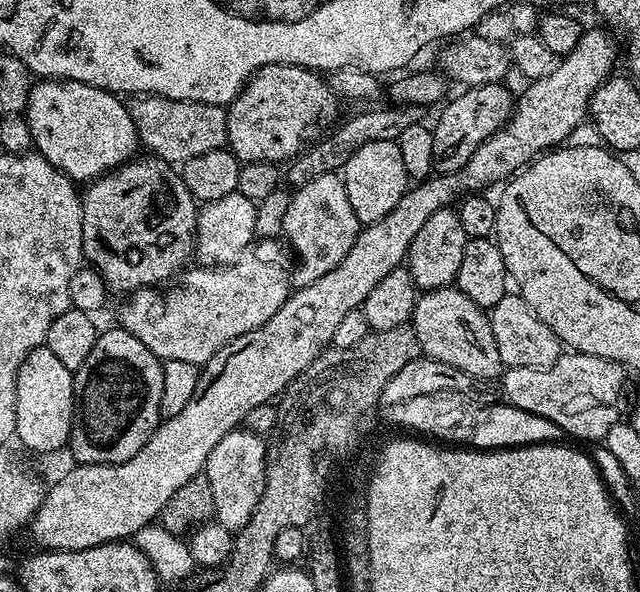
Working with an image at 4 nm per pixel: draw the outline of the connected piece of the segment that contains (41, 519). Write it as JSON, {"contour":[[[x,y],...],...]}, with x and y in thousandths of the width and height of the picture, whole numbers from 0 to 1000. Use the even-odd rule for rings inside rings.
{"contour":[[[917,46],[914,52],[911,52],[909,61],[897,74],[897,79],[867,106],[866,115],[855,128],[844,132],[842,135],[827,137],[827,140],[820,144],[823,149],[817,152],[816,162],[813,155],[813,160],[808,164],[803,186],[798,189],[797,199],[792,203],[789,213],[786,213],[780,223],[769,225],[767,230],[747,248],[738,264],[731,267],[731,274],[719,289],[705,291],[702,294],[678,294],[658,307],[648,309],[645,316],[628,329],[622,346],[606,361],[600,361],[600,368],[594,368],[588,375],[570,380],[570,383],[561,390],[556,409],[550,419],[544,422],[544,429],[538,429],[538,439],[525,449],[525,456],[513,456],[513,463],[506,463],[506,470],[494,470],[494,476],[488,476],[481,483],[455,492],[452,503],[444,510],[444,517],[438,517],[438,524],[431,524],[431,530],[425,530],[425,537],[419,537],[419,544],[413,544],[413,551],[406,551],[388,564],[375,564],[375,571],[359,574],[344,591],[338,591],[338,598],[331,598],[328,610],[314,617],[309,630],[309,644],[306,645],[306,659],[300,666],[294,686],[288,686],[288,693],[281,693],[281,699],[258,704],[258,708],[248,715],[247,725],[238,733],[238,740],[231,740],[231,747],[222,755],[219,767],[200,774],[200,780],[188,780],[186,784],[122,784],[120,787],[116,787],[116,792],[113,792],[98,811],[88,813],[84,819],[80,816],[72,833],[70,845],[59,858],[58,865],[53,867],[52,877],[47,878],[44,885],[44,897],[47,895],[48,902],[53,904],[55,916],[61,919],[58,924],[66,929],[83,929],[88,932],[123,932],[133,926],[142,926],[144,922],[173,919],[178,912],[197,912],[217,899],[225,885],[223,880],[209,878],[209,851],[241,851],[241,855],[245,855],[247,858],[261,853],[263,841],[269,840],[269,834],[272,834],[281,821],[320,792],[322,775],[331,767],[331,760],[338,753],[338,747],[344,747],[344,740],[350,740],[356,731],[367,728],[367,725],[380,715],[383,703],[397,686],[423,681],[423,677],[430,674],[427,669],[431,667],[433,662],[444,660],[472,627],[473,633],[473,630],[477,630],[480,623],[483,623],[486,617],[508,596],[509,590],[517,586],[525,561],[525,551],[531,547],[533,539],[538,537],[538,530],[564,522],[569,503],[575,503],[575,495],[588,485],[588,476],[594,476],[594,470],[603,468],[605,463],[613,463],[613,456],[630,451],[634,426],[644,416],[644,402],[650,402],[650,389],[656,389],[656,382],[663,382],[663,375],[669,375],[669,368],[675,368],[681,361],[681,355],[708,346],[723,328],[741,328],[748,321],[759,321],[753,318],[766,318],[770,311],[780,309],[778,313],[783,313],[786,307],[795,306],[798,299],[814,291],[816,285],[836,267],[873,247],[883,245],[891,235],[894,220],[900,220],[900,213],[917,201],[922,188],[922,167],[925,166],[925,159],[947,133],[950,133],[955,123],[961,120],[959,100],[963,100],[964,95],[969,95],[969,81],[967,76],[966,81],[959,76],[956,63],[945,61],[934,47]]]}

